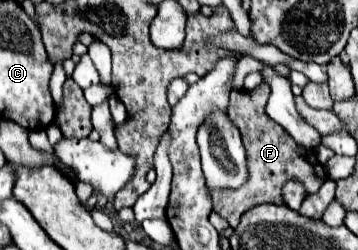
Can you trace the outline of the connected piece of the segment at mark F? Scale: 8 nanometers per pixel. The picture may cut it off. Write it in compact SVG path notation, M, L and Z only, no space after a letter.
M261 84L251 92L245 90L233 90L231 92L231 102L227 108L227 114L233 118L233 124L239 128L241 136L243 136L243 144L247 150L247 182L239 188L239 190L217 190L209 188L209 196L213 200L213 214L209 216L211 224L221 232L225 228L235 228L239 224L239 218L245 210L257 206L257 204L265 204L265 202L273 202L273 204L283 204L281 198L281 186L283 182L297 178L309 194L317 192L319 186L327 180L327 172L325 168L317 162L315 152L313 150L299 150L299 146L295 146L295 142L291 142L291 136L277 124L273 122L267 112L265 112L265 104L269 98L269 86Z

